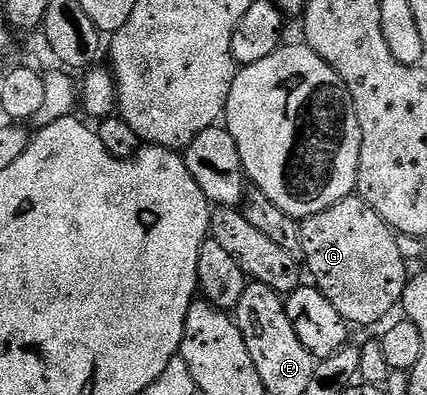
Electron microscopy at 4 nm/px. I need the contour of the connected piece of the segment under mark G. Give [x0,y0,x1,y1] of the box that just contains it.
[301,197,408,327]

